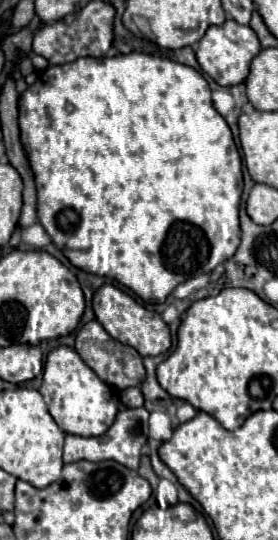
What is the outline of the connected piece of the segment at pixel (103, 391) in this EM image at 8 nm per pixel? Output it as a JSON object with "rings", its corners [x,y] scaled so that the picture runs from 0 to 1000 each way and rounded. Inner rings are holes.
{"rings":[[[212,641],[176,652],[162,681],[155,681],[155,711],[147,731],[191,778],[212,785],[212,793],[241,804],[277,807],[363,807],[385,800],[399,781],[414,778],[414,767],[428,763],[428,733],[399,722],[392,711],[378,711],[270,652],[270,644]]]}

